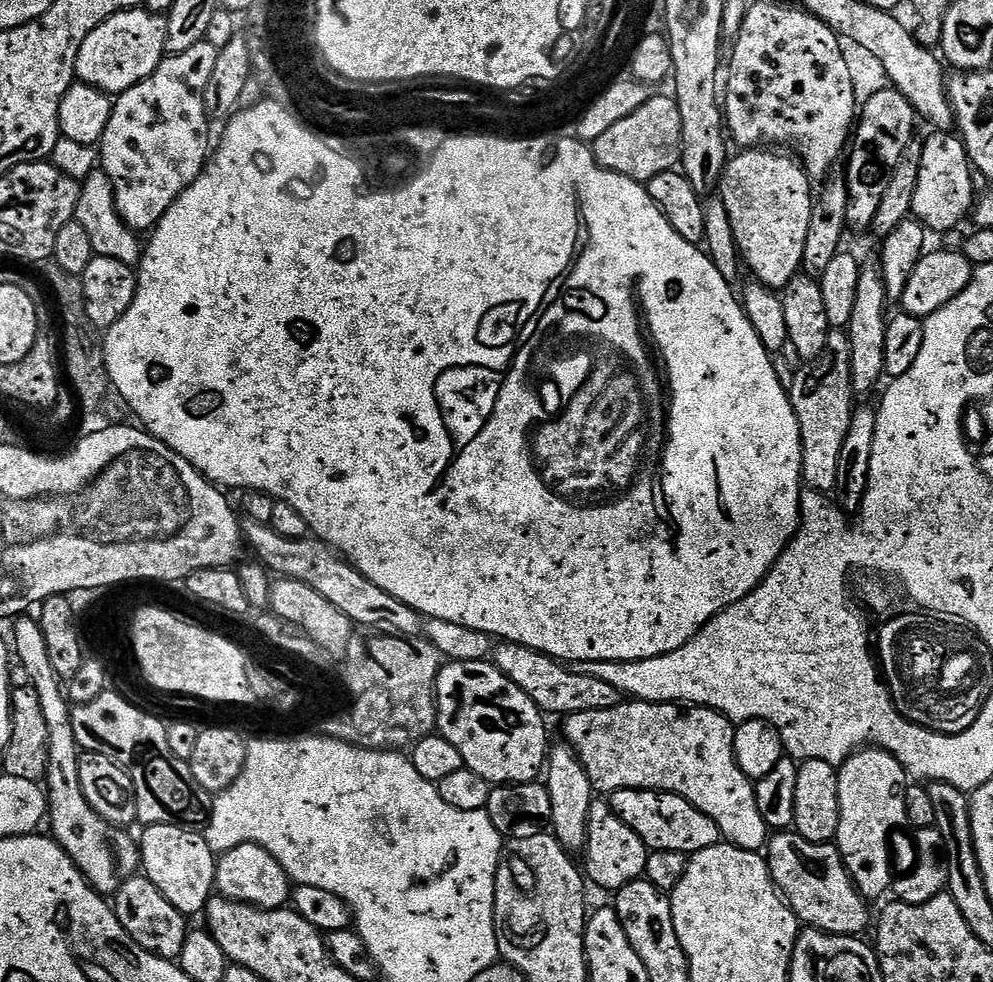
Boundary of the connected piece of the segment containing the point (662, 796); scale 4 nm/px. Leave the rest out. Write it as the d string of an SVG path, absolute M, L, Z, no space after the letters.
M619 788L611 793L610 803L614 814L642 838L642 842L653 852L670 850L691 854L701 852L721 843L722 837L716 823L702 810L698 810L686 798L673 792L649 792L643 788Z

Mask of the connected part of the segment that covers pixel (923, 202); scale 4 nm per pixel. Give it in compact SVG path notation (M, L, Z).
M933 131L932 137L924 140L922 166L918 170L917 189L914 191L911 215L937 234L960 228L963 220L969 219L974 208L972 176L974 169L964 148L963 139L952 132Z

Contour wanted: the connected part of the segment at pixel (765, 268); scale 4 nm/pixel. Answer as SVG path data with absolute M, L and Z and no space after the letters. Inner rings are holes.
M768 146L740 150L737 156L727 161L720 174L718 199L724 204L733 227L733 238L739 258L753 272L755 279L767 288L782 290L801 271L803 246L809 233L811 212L814 203L813 181L809 180L804 165L795 155Z

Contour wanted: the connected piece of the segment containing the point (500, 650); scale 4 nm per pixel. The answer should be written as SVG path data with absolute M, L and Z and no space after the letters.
M497 643L494 663L498 671L506 674L506 678L510 678L510 682L525 692L545 714L553 712L559 718L564 718L574 712L610 710L622 702L620 692L614 690L610 682L602 682L602 678L590 678L586 674L570 674L563 663L521 644Z

